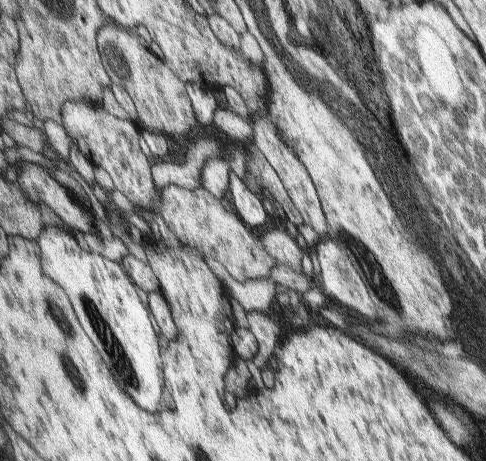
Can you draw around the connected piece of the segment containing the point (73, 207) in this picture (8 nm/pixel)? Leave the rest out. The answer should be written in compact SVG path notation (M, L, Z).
M21 161L18 164L18 172L18 182L35 203L47 203L67 225L71 225L71 229L83 234L93 233L101 236L95 220L97 215L87 207L85 199L60 185L57 177L52 175L49 169L39 164Z

